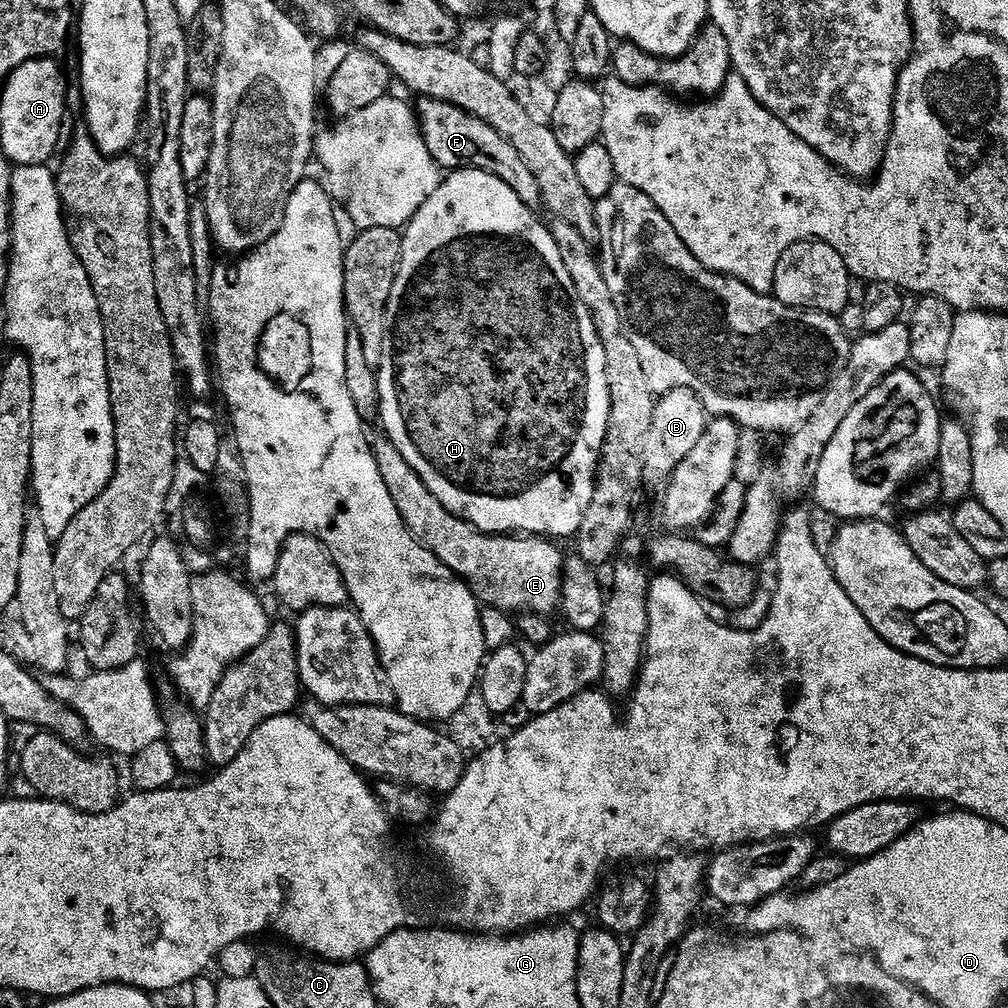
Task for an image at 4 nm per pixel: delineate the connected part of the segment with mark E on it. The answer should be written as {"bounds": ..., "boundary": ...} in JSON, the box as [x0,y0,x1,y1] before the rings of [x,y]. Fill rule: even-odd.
{"bounds":[374,440,566,617],"boundary":[[[391,440],[375,441],[374,451],[382,482],[386,482],[386,490],[390,490],[390,498],[394,498],[394,506],[398,506],[398,514],[412,531],[412,537],[460,577],[481,605],[500,608],[509,614],[546,617],[561,607],[566,556],[560,553],[556,545],[559,543],[543,536],[479,532],[467,520],[459,520],[453,512],[445,510]]]}

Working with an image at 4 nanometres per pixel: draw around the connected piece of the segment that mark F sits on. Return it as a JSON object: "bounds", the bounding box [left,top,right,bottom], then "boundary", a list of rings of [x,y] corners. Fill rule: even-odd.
{"bounds":[419,98,544,213],"boundary":[[[424,98],[419,103],[420,133],[424,135],[424,141],[430,154],[441,169],[472,169],[491,172],[493,176],[506,182],[506,186],[510,186],[510,190],[514,190],[514,194],[518,194],[518,198],[522,198],[522,202],[531,212],[539,213],[544,208],[538,178],[534,178],[530,166],[526,166],[526,162],[522,160],[522,154],[518,154],[518,150],[514,150],[514,146],[510,146],[510,142],[506,138],[502,138],[502,134],[498,134],[498,130],[494,130],[494,126],[490,126],[482,118],[478,118],[450,102]]]}

